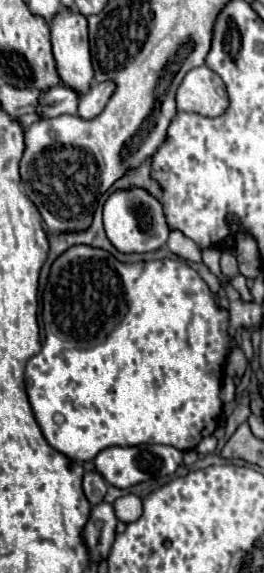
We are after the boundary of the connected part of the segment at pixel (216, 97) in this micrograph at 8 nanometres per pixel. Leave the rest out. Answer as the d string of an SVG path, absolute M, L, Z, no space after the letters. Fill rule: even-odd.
M207 65L195 67L185 75L177 89L175 101L179 111L199 113L205 117L217 117L229 105L221 77L213 73Z

